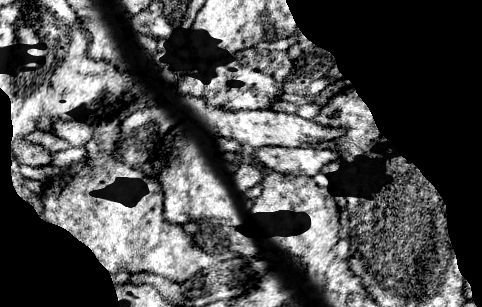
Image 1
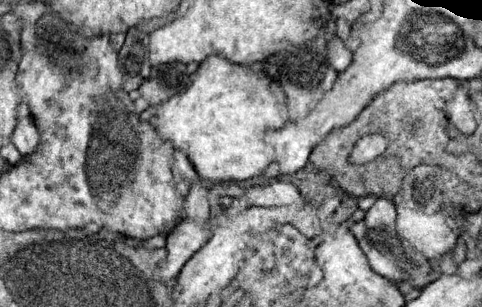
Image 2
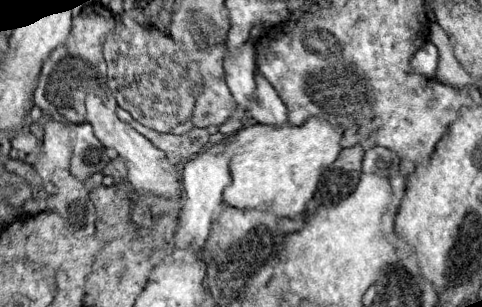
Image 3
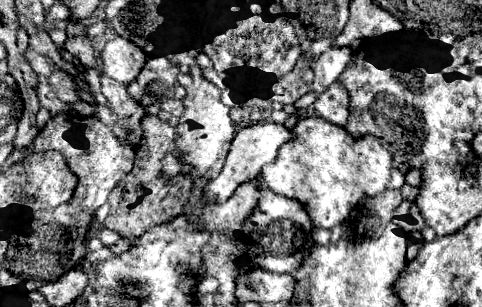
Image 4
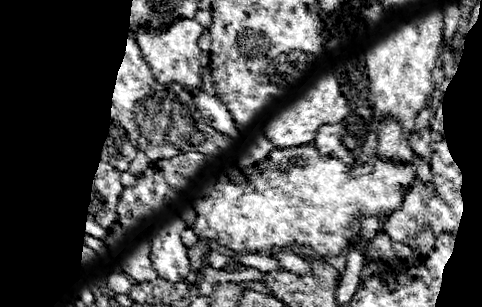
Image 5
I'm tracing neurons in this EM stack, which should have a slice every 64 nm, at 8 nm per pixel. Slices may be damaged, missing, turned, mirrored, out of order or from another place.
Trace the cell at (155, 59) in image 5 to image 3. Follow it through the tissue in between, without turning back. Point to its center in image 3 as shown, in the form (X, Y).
(247, 11)

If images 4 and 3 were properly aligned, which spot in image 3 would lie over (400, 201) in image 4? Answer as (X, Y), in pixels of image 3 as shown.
(363, 150)

